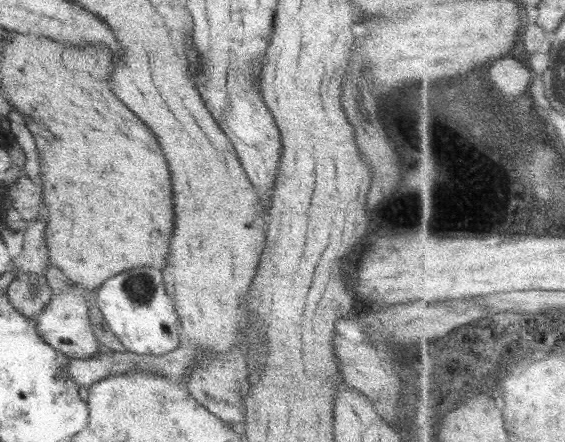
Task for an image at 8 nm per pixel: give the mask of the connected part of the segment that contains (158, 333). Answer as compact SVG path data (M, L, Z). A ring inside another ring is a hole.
M148 266L125 270L114 278L106 280L98 289L96 300L99 310L109 325L110 332L115 334L115 337L123 343L128 352L159 357L161 355L167 356L176 350L177 346L180 346L179 320L175 314L171 297L167 294L162 271Z

